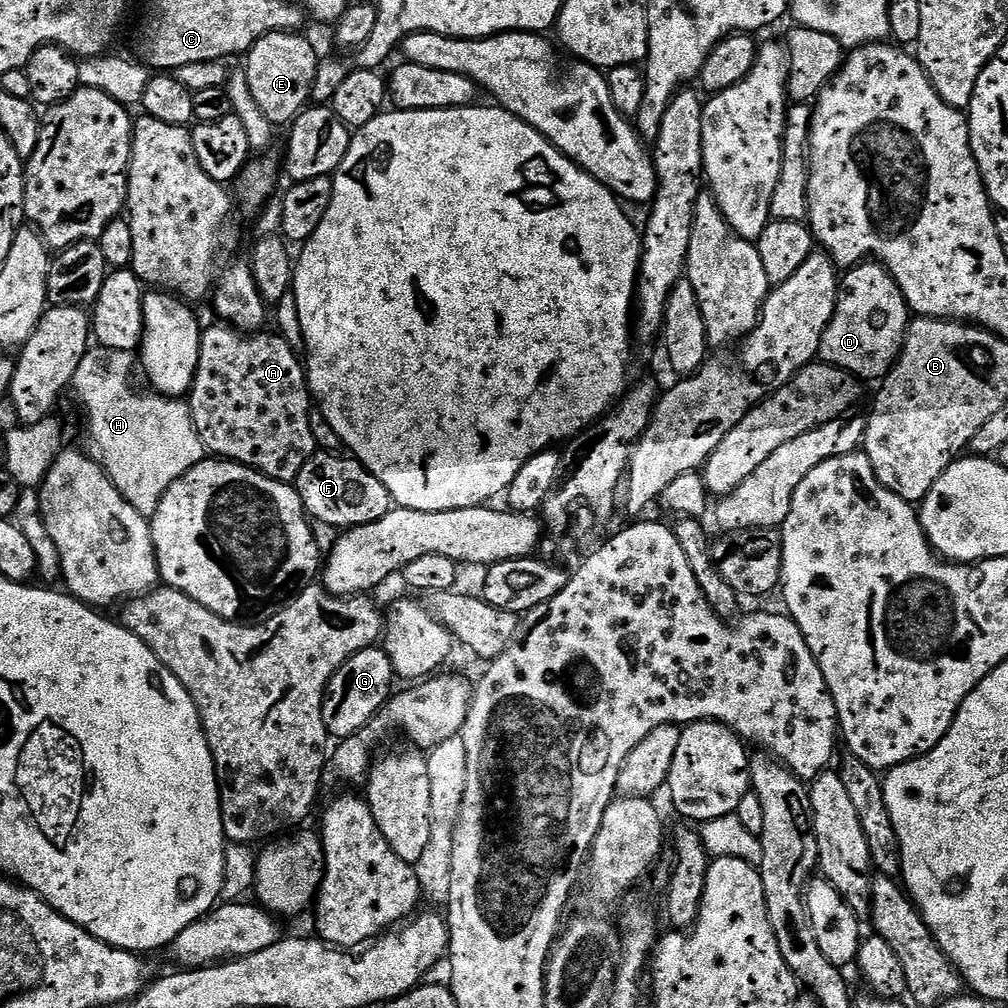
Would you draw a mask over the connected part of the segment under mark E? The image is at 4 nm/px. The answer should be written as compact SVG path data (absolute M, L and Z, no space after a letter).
M271 32L254 42L245 60L242 71L262 114L273 126L291 125L312 100L314 78L320 68L315 46L300 32Z

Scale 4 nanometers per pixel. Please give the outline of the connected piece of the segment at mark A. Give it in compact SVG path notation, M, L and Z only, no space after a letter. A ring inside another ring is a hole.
M215 322L203 329L200 334L200 353L198 354L198 370L196 377L192 383L192 391L186 397L186 403L190 411L192 411L192 421L198 430L198 438L202 438L205 449L213 457L232 460L235 464L244 464L248 468L252 468L255 472L260 472L264 476L274 478L283 484L292 484L298 478L298 474L302 474L302 466L306 466L306 462L311 456L318 451L314 435L310 430L310 412L314 408L312 394L308 390L308 373L305 365L298 357L297 349L292 348L286 342L286 338L277 334L275 331L257 330L253 333L242 332L238 328L231 327L223 322Z

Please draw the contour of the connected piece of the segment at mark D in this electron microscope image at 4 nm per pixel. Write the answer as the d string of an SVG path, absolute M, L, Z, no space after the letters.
M865 262L849 268L840 276L840 293L836 296L836 309L830 318L830 326L822 334L819 359L850 373L861 381L883 381L888 371L896 365L904 348L904 335L908 333L910 309L902 290L883 264Z

